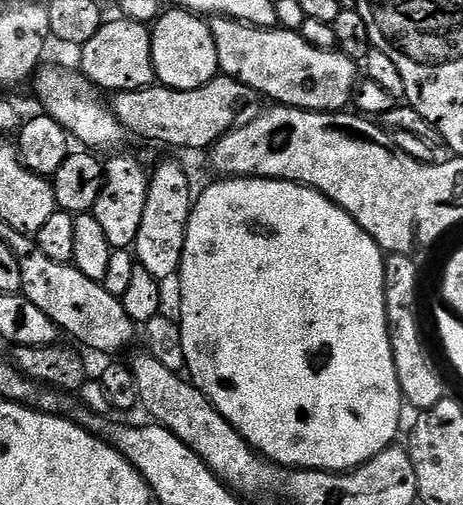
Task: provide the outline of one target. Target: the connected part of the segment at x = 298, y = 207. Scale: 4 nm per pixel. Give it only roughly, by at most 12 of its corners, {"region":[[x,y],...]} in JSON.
{"region":[[283,179],[195,196],[187,378],[263,458],[397,442],[385,252]]}

